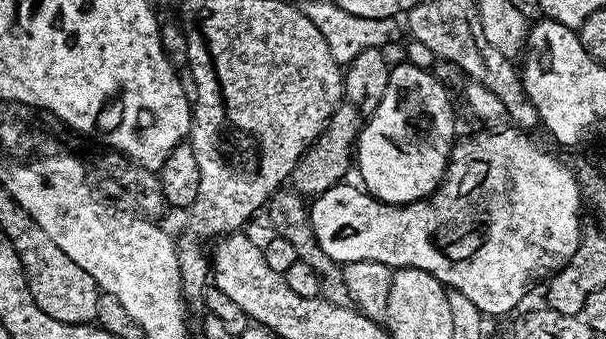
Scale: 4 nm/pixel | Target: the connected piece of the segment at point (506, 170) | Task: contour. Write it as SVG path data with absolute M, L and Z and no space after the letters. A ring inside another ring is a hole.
M502 127L496 131L481 131L474 137L465 137L456 142L453 151L449 155L449 167L441 178L435 192L429 194L424 201L411 201L408 205L386 205L385 202L377 200L372 193L356 184L342 183L331 187L316 198L311 205L311 220L313 230L317 236L319 247L323 247L325 254L333 261L344 263L346 261L374 261L383 263L392 270L401 268L422 268L423 271L430 272L435 279L439 280L450 290L457 289L463 295L471 299L471 302L478 305L482 313L490 318L501 317L504 313L509 313L525 296L529 293L529 288L536 283L540 277L548 278L550 275L562 269L575 255L575 251L581 242L583 224L581 225L581 209L583 210L583 198L581 196L581 184L577 182L577 174L572 168L568 169L559 158L553 153L548 153L545 149L540 149L532 141L528 132L516 127Z

